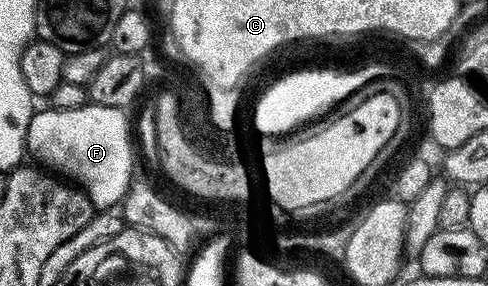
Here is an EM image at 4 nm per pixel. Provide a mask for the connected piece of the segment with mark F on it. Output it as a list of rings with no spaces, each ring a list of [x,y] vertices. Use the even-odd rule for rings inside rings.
[[[86,104],[80,109],[45,109],[35,112],[26,134],[27,152],[40,159],[45,168],[59,173],[80,186],[97,210],[109,210],[119,206],[130,189],[132,176],[132,147],[128,133],[127,112],[123,108]]]

